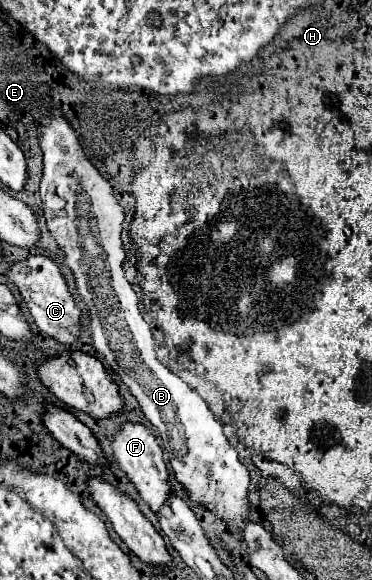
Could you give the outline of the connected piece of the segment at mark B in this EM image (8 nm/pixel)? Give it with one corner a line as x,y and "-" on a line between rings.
58,110
36,120
36,126
44,154
44,176
40,184
42,210
52,238
58,246
62,244
66,264
76,278
78,296
90,310
94,350
104,356
140,402
144,416
162,438
164,456
170,462
176,480
184,486
190,500
214,512
230,534
244,540
250,512
248,470
238,460
234,446
222,432
222,424
208,410
206,402
156,360
156,342
150,324
142,318
136,292
122,270
126,258
121,239
124,210
118,204
110,182
86,158
74,128

